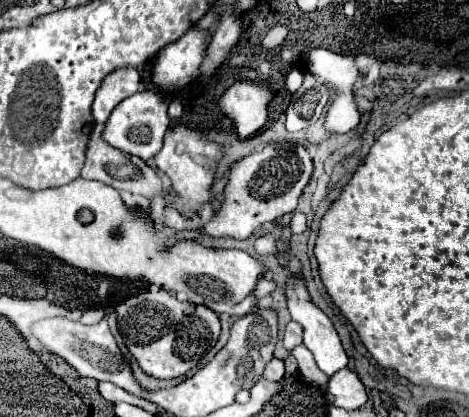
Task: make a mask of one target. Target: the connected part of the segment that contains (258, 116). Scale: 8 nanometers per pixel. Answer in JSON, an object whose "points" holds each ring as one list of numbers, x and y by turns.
{"points":[[234,82,216,102,218,110,234,124,240,138,254,136,268,122,268,104,274,92,260,82]]}

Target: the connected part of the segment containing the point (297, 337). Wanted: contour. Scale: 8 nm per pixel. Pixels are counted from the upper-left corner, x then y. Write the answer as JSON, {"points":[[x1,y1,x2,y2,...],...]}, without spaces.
{"points":[[288,322,288,324,286,324,282,342,284,342,284,348,286,348,286,350,292,350,292,348,296,348,298,344,302,344,302,330,300,330,300,326,298,326,296,322]]}

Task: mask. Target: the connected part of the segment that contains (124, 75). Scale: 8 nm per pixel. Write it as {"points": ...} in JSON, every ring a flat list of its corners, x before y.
{"points":[[120,68,104,78,100,90,96,92,96,100,92,104,92,114,98,124,104,124,110,112,130,94,138,92,140,74,136,68]]}

